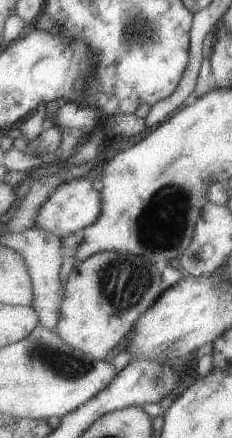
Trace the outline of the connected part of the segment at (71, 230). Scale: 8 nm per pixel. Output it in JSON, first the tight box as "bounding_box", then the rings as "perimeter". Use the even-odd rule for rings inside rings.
{"bounding_box":[36,179,102,239],"perimeter":[[[77,179],[61,185],[41,207],[36,218],[36,225],[45,232],[53,233],[61,239],[75,234],[80,229],[93,225],[102,211],[102,197],[94,189],[91,179]]]}

